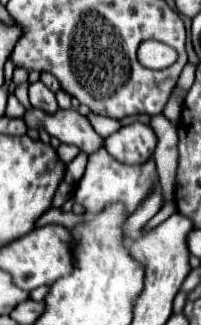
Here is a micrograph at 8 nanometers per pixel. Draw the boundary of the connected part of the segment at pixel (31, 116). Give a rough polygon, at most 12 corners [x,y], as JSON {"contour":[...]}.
{"contour":[[75,109],[23,115],[27,127],[43,125],[61,143],[91,155],[103,137]]}

